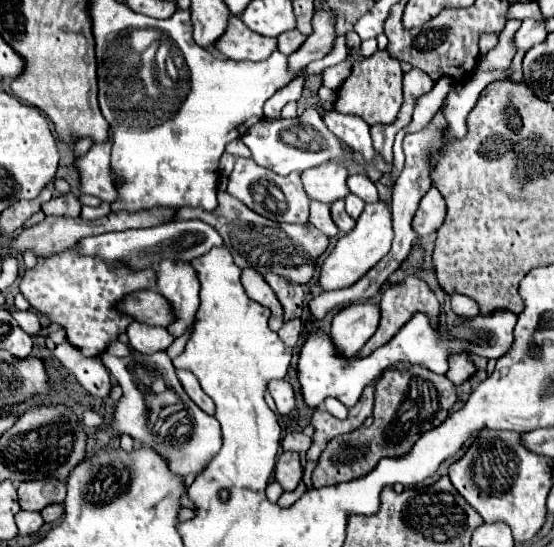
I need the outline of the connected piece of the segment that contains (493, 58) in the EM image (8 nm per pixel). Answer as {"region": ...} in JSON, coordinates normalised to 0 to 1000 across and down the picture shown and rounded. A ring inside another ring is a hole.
{"region":[[[919,37],[915,48],[908,51],[904,66],[901,66],[901,80],[879,95],[868,113],[861,117],[861,128],[912,128],[919,124],[928,101],[931,99],[931,88],[924,80],[926,62],[937,55],[940,48],[940,37]]]}

